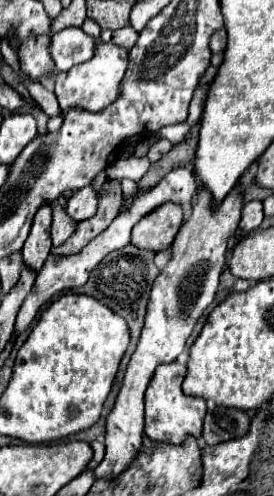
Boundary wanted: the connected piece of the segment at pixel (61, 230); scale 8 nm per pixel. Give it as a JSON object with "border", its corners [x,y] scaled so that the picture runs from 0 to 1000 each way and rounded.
{"border":[[[208,405],[193,407],[190,440],[186,486],[190,496],[208,498],[266,472],[266,464],[274,464],[281,452],[245,435],[245,427],[215,415]]]}

